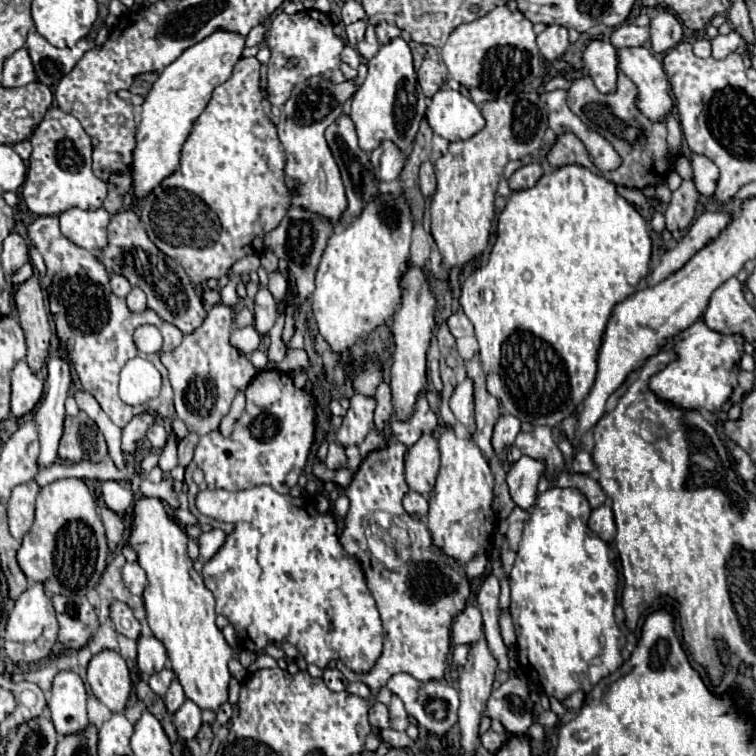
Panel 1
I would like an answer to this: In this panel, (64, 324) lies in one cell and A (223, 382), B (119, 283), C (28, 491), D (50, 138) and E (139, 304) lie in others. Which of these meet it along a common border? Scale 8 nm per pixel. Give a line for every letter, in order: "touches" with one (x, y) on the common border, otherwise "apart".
A: touches (170, 384)
B: touches (113, 291)
C: apart
D: touches (45, 215)
E: touches (130, 309)

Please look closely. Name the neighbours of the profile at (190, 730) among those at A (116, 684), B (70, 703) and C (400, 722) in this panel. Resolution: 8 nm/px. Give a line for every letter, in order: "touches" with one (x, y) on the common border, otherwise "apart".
A: apart
B: apart
C: apart

